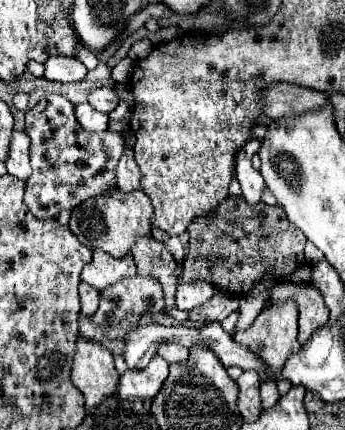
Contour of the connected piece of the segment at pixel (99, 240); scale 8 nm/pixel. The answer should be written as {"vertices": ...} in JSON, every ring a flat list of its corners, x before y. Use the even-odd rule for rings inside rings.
{"vertices":[[112,190,106,196,98,196,94,200,82,202,70,214,70,232,90,250,100,248,110,256,124,258,132,254,132,244,140,236,150,234,152,228,152,204,144,192,124,194,120,190]]}

